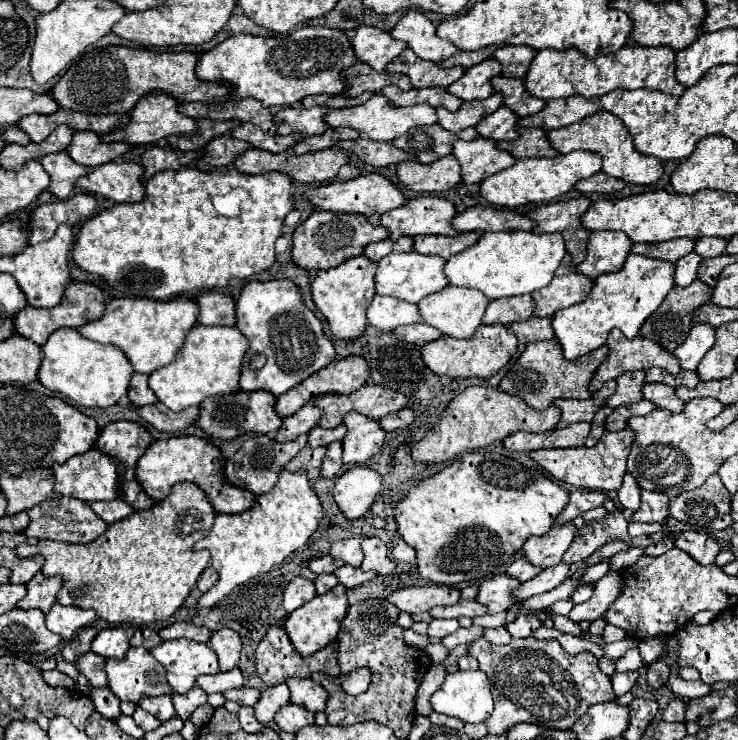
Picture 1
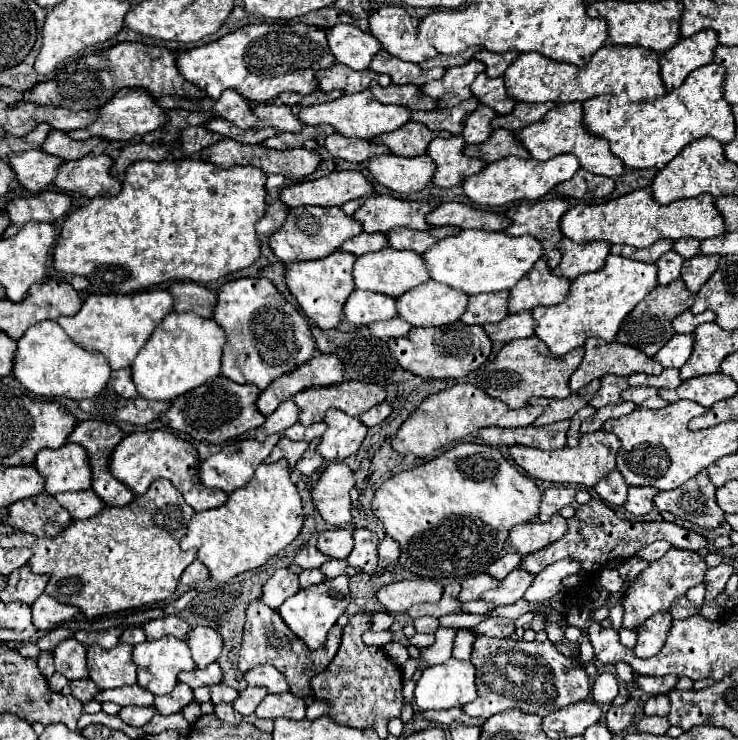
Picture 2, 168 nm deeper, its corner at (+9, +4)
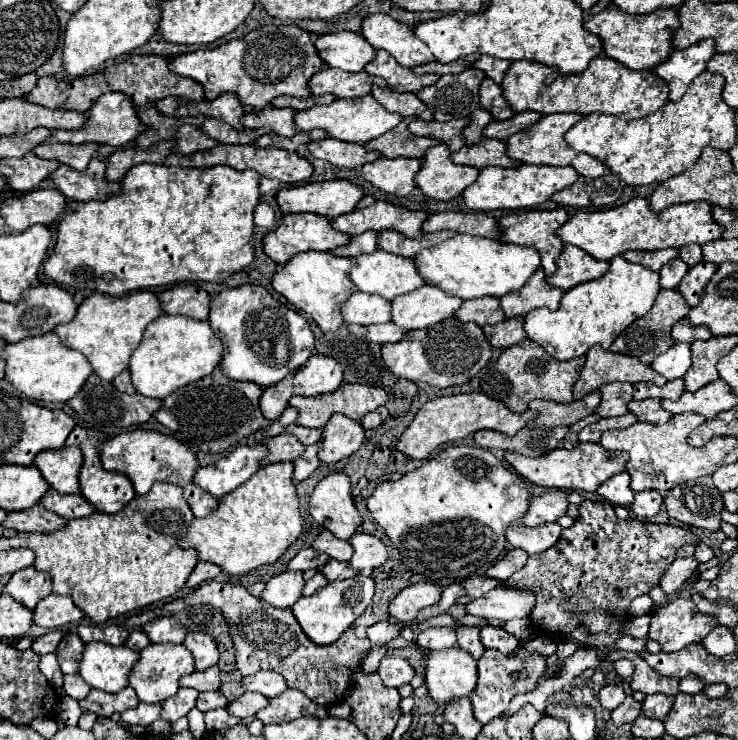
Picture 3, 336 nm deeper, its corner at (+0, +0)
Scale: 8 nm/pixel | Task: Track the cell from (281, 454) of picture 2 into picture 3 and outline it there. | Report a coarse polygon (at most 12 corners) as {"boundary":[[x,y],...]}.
{"boundary":[[288,433],[264,439],[262,465],[292,461],[304,445]]}

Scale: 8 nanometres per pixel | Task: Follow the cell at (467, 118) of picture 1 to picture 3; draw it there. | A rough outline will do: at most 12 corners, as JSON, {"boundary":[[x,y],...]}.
{"boundary":[[414,119],[408,131],[442,141],[450,151],[466,143],[460,135],[468,119],[446,123]]}

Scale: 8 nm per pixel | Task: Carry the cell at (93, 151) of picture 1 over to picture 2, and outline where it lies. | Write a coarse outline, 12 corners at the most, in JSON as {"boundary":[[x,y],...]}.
{"boundary":[[51,129],[41,149],[63,161],[83,159],[101,137],[75,141]]}

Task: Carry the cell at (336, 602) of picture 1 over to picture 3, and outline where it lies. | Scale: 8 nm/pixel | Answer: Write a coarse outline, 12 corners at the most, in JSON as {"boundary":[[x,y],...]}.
{"boundary":[[358,573],[300,597],[294,617],[316,645],[352,627],[374,597]]}

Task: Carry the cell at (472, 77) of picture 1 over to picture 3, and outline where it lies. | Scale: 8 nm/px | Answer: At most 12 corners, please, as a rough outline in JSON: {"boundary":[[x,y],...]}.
{"boundary":[[474,67],[442,75],[416,95],[436,121],[468,117],[480,107],[486,75]]}

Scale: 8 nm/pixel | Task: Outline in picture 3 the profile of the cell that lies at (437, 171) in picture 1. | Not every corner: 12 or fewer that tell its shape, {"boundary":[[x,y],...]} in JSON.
{"boundary":[[380,157],[362,177],[384,193],[406,197],[422,161]]}

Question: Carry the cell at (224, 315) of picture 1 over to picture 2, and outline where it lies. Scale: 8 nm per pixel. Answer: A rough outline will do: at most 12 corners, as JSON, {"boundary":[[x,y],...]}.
{"boundary":[[191,281],[169,287],[177,313],[213,317],[217,293]]}

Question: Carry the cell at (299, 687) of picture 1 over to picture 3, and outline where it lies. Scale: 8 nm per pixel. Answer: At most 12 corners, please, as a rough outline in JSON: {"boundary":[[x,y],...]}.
{"boundary":[[262,671],[242,677],[246,691],[276,697],[286,691],[282,675]]}

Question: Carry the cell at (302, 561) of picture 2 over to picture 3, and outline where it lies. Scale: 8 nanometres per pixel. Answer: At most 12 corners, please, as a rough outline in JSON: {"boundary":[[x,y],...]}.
{"boundary":[[314,547],[302,549],[288,563],[292,571],[320,569],[328,555]]}

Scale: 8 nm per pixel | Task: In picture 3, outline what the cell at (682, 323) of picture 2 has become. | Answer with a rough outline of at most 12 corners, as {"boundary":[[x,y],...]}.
{"boundary":[[688,317],[672,327],[676,343],[710,339],[708,327],[692,327]]}

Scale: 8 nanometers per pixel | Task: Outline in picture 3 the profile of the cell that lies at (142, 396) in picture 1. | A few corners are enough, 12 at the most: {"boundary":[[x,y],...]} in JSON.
{"boundary":[[122,371],[114,387],[122,393],[134,393],[130,371]]}

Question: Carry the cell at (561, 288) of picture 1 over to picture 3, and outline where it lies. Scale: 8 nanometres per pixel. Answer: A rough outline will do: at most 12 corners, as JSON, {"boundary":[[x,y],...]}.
{"boundary":[[544,271],[504,297],[506,317],[532,309],[558,309],[564,291],[546,283]]}

